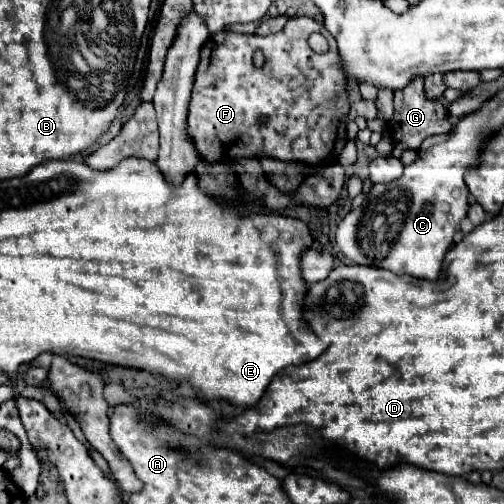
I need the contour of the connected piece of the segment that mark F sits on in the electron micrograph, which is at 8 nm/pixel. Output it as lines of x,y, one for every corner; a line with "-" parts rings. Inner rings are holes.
293,17
287,21
285,29
275,35
239,35
231,31
215,33
207,39
201,49
201,63
197,67
193,97
189,105
189,135
195,141
199,155
209,161
235,161
239,157
259,157
269,155
285,161
303,161
311,165
327,165
337,161
347,137
347,77
341,71
341,61
337,53
335,37
311,17
-
311,33
321,33
329,41
329,53
317,55
307,45
-
261,49
265,55
263,67
255,67
253,55
-
267,115
267,123
259,125
259,117

